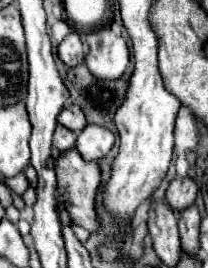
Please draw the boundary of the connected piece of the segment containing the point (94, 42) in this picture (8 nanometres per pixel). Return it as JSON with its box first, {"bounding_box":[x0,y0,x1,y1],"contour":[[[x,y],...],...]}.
{"bounding_box":[85,28,129,80],"contour":[[[109,28],[85,34],[85,64],[99,80],[117,80],[129,64],[129,48],[123,36]]]}

